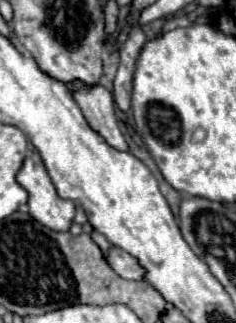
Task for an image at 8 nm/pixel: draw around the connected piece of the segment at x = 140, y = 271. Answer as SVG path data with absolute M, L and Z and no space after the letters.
M109 247L107 263L123 279L143 279L145 275L145 269L137 263L137 259L119 247Z

